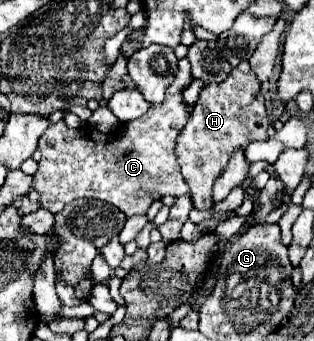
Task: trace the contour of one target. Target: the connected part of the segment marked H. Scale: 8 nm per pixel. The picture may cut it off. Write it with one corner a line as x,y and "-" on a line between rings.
243,60
237,68
233,68
223,82
203,86
195,110
185,128
181,130
175,148
181,164
181,174
191,188
193,206
197,210
213,208
211,190
215,180
225,170
229,158
239,148
245,150
251,142
269,138
267,128
269,118
265,110
265,98
261,96
261,84
247,60

